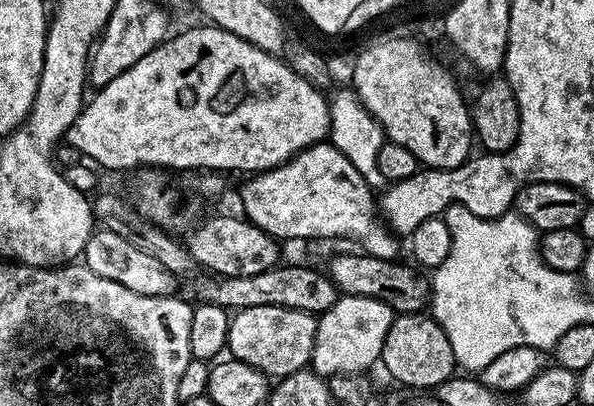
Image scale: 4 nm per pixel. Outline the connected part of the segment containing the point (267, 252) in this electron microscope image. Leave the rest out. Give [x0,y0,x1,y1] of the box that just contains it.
[189,216,279,277]

